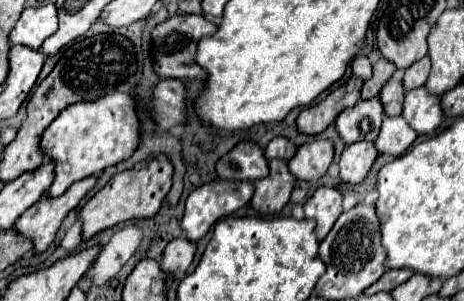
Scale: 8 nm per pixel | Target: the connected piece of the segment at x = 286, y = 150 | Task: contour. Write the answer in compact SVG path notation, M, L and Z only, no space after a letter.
M273 138L269 144L267 144L267 148L265 148L265 158L267 160L273 160L273 158L277 158L277 160L283 160L283 162L289 162L291 158L293 158L293 154L295 154L295 146L287 140L287 138Z

